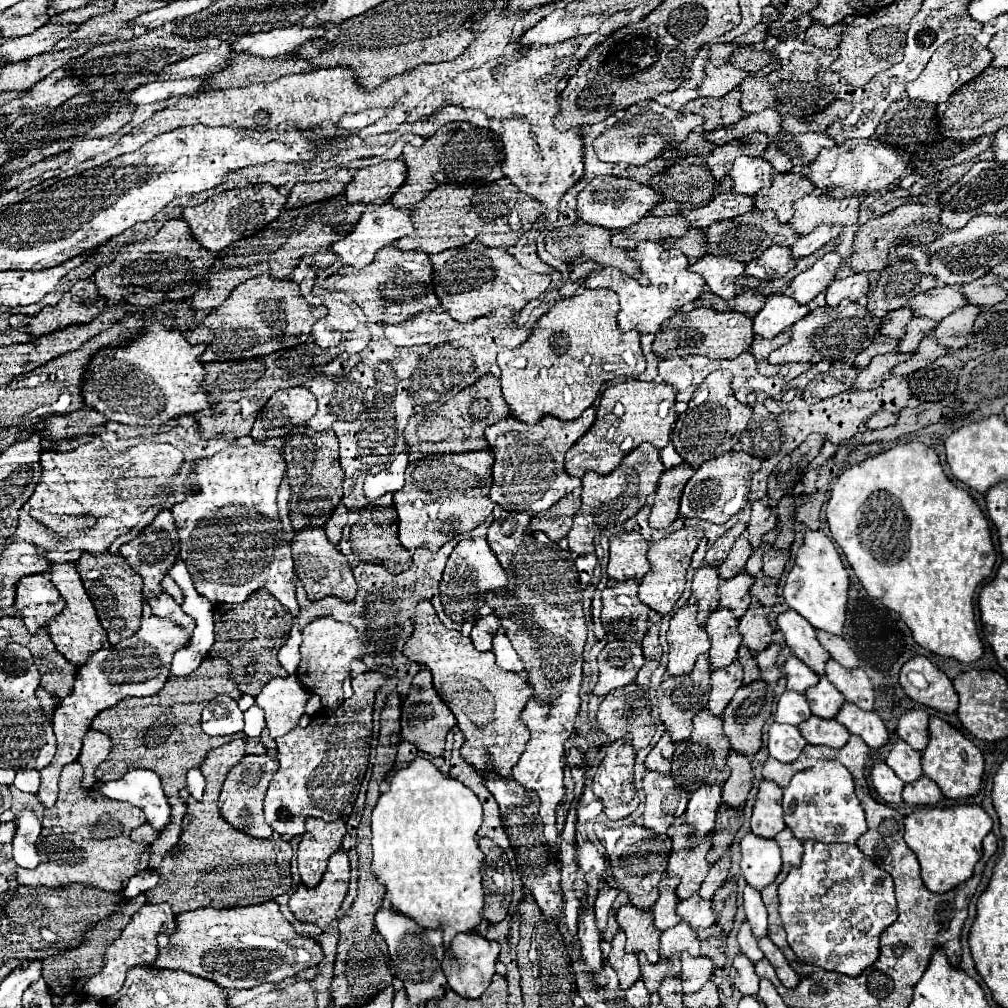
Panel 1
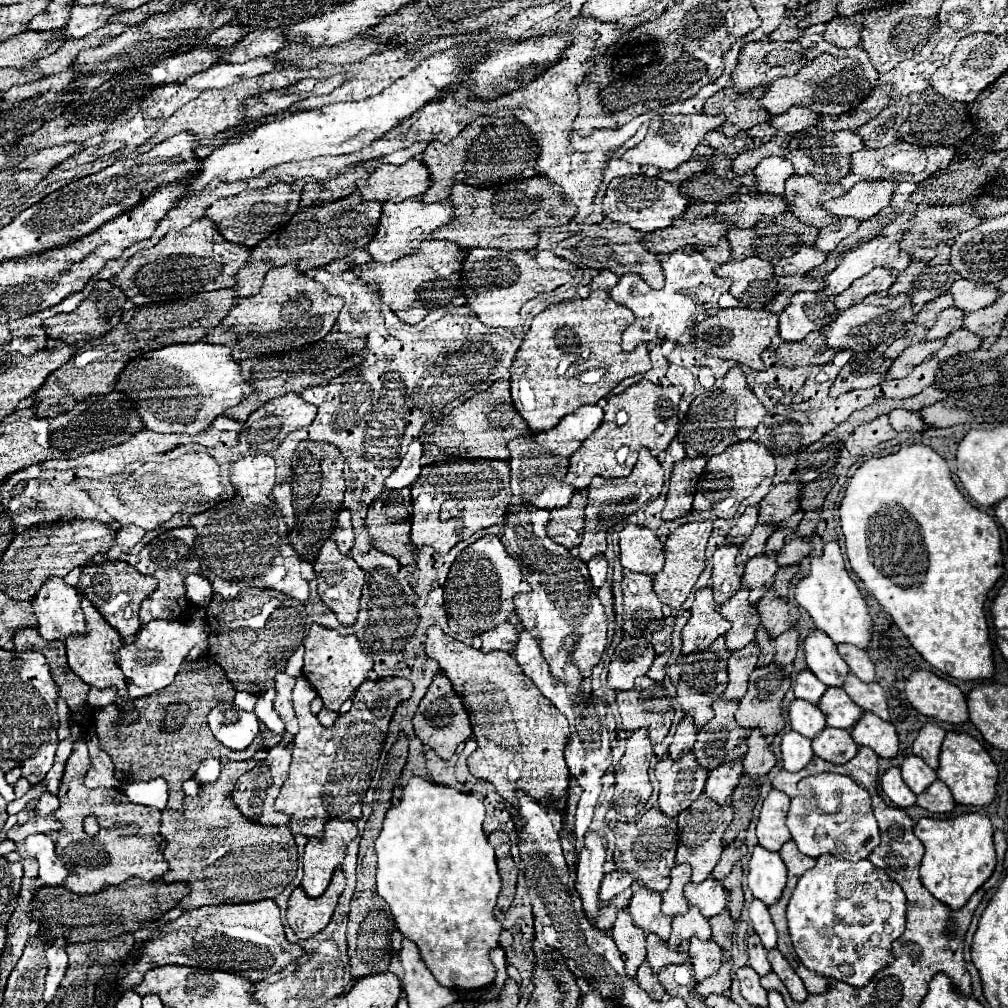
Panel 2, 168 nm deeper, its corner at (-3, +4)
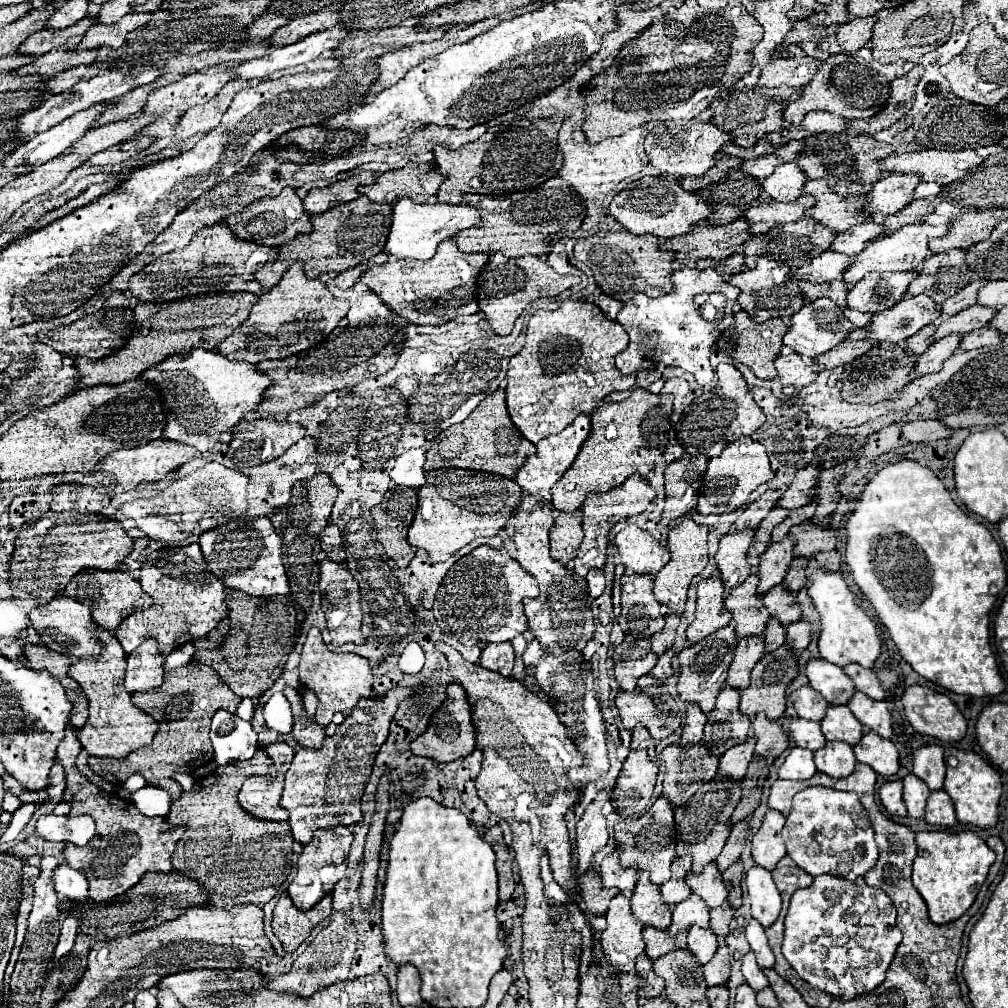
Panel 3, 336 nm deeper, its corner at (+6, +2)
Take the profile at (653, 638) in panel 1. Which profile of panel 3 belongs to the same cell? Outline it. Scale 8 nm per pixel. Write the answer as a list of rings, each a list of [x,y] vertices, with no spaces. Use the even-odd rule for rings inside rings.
[[[669,614],[665,620],[667,620],[665,628],[661,632],[655,632],[655,636],[651,636],[651,644],[655,648],[655,654],[667,652],[673,646],[673,640],[675,640],[675,630],[679,626],[679,616]]]

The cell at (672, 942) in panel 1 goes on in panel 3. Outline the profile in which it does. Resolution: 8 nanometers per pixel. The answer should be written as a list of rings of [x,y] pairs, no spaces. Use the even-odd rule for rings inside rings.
[[[691,894],[687,900],[679,902],[673,908],[673,922],[669,926],[669,932],[675,936],[677,932],[691,928],[693,924],[699,924],[701,928],[709,926],[709,906],[697,894]]]

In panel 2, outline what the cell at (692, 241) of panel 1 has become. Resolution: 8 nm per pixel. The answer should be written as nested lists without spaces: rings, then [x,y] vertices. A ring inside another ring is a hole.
[[[722,236],[720,238],[720,244],[718,246],[696,246],[698,252],[706,258],[706,260],[712,260],[716,264],[722,264],[726,260],[730,260],[730,250],[728,250],[728,242],[726,238]]]

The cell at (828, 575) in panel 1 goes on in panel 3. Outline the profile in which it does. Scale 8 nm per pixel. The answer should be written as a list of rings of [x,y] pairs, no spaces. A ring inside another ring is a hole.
[[[817,570],[811,578],[809,596],[815,608],[821,614],[821,636],[819,636],[819,654],[823,660],[845,668],[847,664],[861,664],[863,668],[873,668],[875,660],[881,654],[881,640],[877,636],[875,622],[857,606],[853,592],[847,588],[841,574]]]

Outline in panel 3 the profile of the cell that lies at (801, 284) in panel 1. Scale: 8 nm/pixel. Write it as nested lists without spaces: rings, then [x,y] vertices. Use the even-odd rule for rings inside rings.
[[[909,224],[909,226],[903,226],[899,232],[887,234],[885,238],[871,242],[865,252],[861,252],[859,256],[855,256],[855,262],[843,274],[843,280],[851,288],[851,286],[855,286],[869,272],[889,272],[889,270],[907,272],[907,270],[917,270],[917,266],[925,258],[931,256],[929,248],[927,248],[929,240],[935,238],[935,236],[945,236],[947,232],[949,232],[949,226],[927,226],[927,224]]]

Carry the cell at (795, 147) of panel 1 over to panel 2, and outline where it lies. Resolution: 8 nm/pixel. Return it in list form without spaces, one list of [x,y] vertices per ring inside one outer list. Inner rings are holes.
[[[806,128],[792,136],[786,148],[786,158],[792,162],[796,174],[810,174],[820,182],[832,182],[848,174],[848,154],[862,150],[862,138],[854,134],[852,130],[840,130],[840,132],[828,132],[822,128]]]

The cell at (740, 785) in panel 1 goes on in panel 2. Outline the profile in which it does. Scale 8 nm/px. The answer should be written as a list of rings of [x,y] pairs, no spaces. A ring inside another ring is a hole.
[[[752,730],[748,734],[748,752],[744,754],[742,764],[744,764],[742,776],[750,778],[750,780],[758,780],[774,768],[776,758],[770,752],[770,740],[766,736],[762,736],[760,730]]]

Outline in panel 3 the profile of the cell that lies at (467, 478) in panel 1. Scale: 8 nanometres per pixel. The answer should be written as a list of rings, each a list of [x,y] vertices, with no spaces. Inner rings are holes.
[[[453,468],[433,470],[427,472],[427,484],[419,488],[419,508],[407,540],[411,546],[427,550],[435,562],[445,562],[475,538],[497,536],[519,504],[521,488],[509,478]]]

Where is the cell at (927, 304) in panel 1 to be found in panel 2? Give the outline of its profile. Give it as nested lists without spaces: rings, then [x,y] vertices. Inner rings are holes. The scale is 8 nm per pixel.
[[[962,278],[948,288],[948,294],[952,296],[954,306],[964,312],[974,312],[982,306],[990,306],[998,298],[996,284],[974,284]]]

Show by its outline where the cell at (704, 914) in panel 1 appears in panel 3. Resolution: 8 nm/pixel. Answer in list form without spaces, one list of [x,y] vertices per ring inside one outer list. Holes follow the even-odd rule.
[[[715,862],[707,864],[699,874],[689,872],[685,880],[687,880],[687,886],[709,904],[709,908],[715,908],[727,900],[729,890],[727,890]]]

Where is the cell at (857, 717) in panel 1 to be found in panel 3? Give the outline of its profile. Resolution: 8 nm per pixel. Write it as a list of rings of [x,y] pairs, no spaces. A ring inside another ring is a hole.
[[[867,732],[853,750],[857,762],[871,766],[881,776],[893,776],[899,770],[899,752],[895,744],[891,740],[875,736],[875,732]]]

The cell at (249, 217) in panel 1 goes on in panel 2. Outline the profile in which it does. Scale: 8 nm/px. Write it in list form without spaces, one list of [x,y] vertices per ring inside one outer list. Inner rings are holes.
[[[276,182],[264,190],[252,190],[242,192],[238,196],[222,198],[214,202],[210,208],[206,208],[206,216],[216,224],[218,232],[224,238],[228,238],[228,242],[242,246],[256,246],[260,240],[264,240],[282,224],[286,224],[292,218],[292,214],[298,212],[298,208],[300,208],[300,194],[294,192],[290,184]]]

